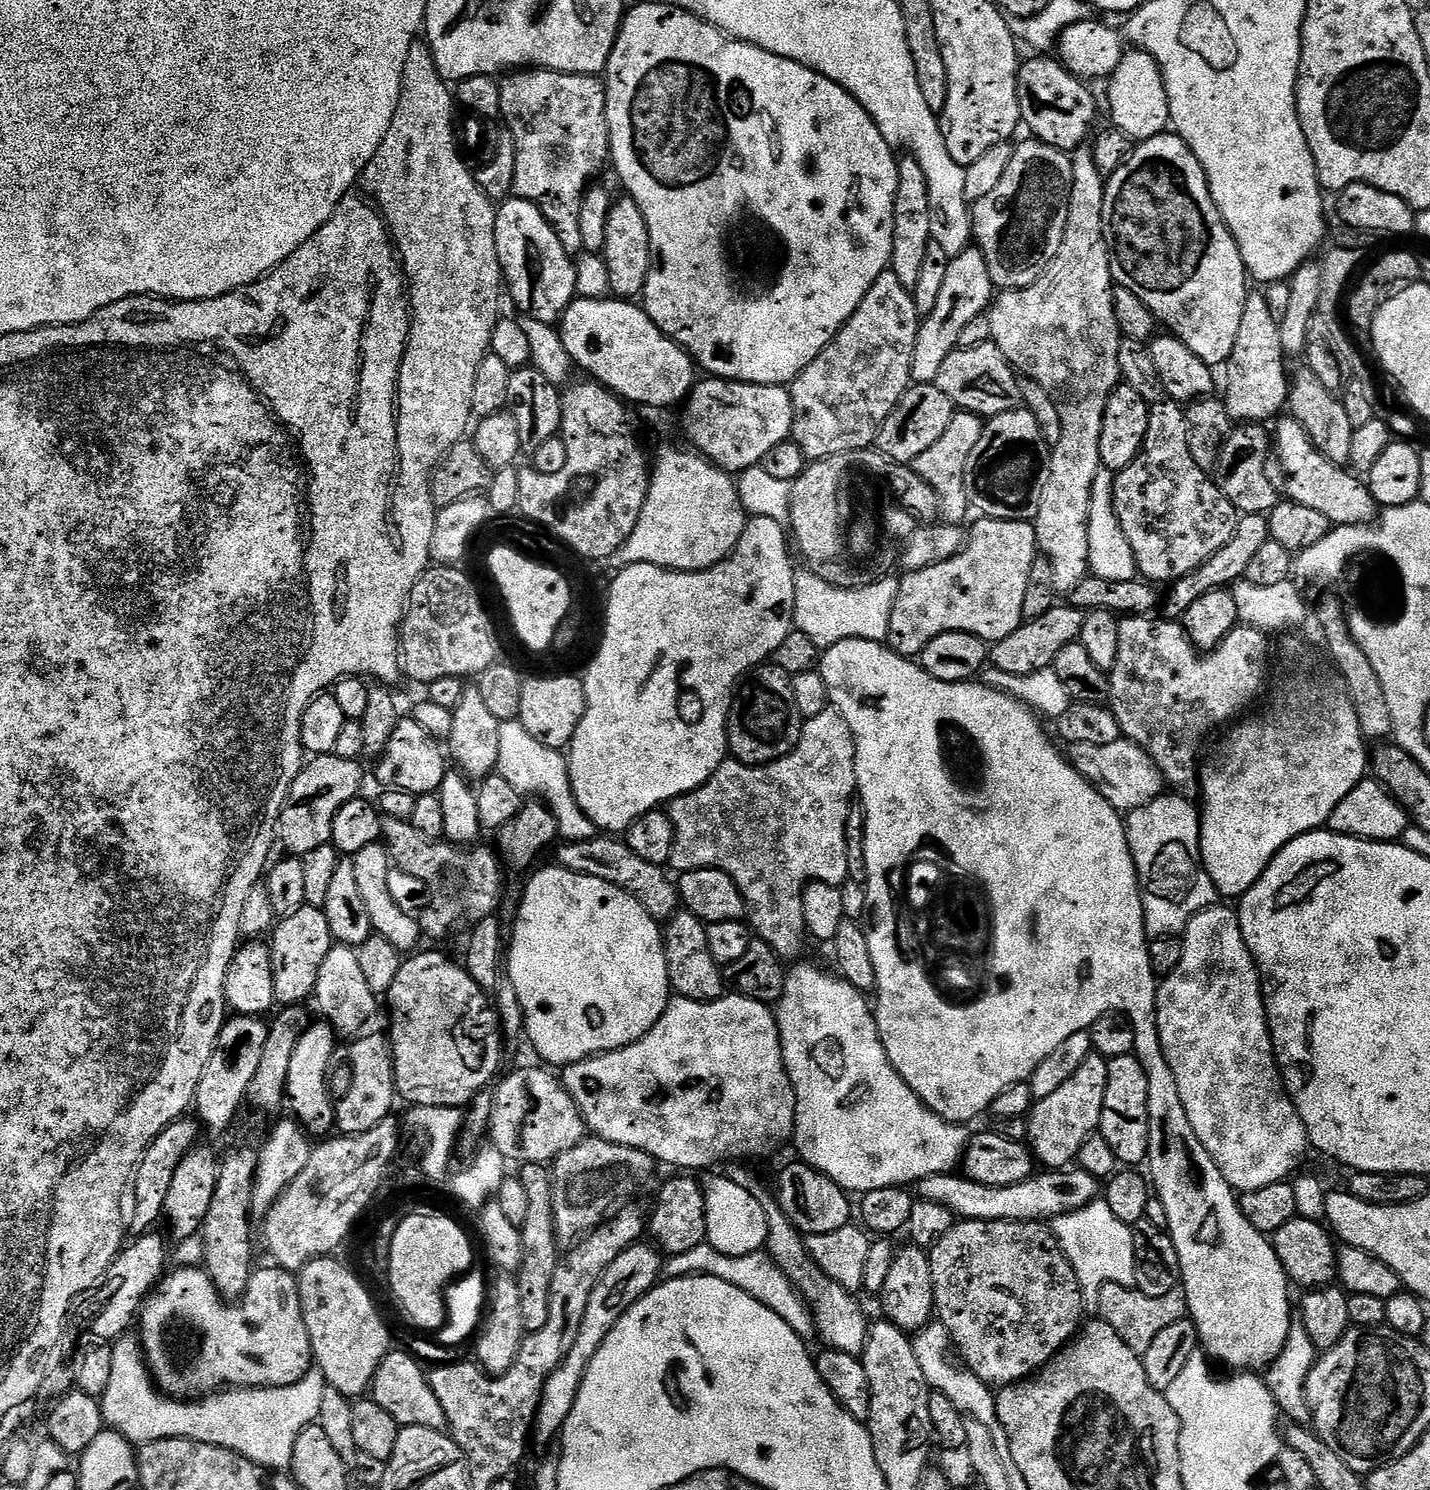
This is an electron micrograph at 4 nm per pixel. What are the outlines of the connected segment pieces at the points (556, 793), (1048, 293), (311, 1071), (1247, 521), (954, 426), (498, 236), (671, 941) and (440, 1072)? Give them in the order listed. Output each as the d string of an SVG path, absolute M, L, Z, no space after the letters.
M519 720L503 721L500 732L498 762L495 769L498 775L506 778L506 782L510 782L514 790L527 795L529 792L532 795L529 797L539 798L547 804L558 822L560 836L565 841L591 840L597 835L596 825L590 822L590 818L586 818L586 814L574 798L567 755L550 746L542 746L542 742L538 742L538 738L533 738L530 730L526 730L526 726L522 726Z
M1081 146L1071 153L1072 157L1072 189L1070 190L1070 206L1068 207L1068 217L1066 218L1066 234L1062 234L1062 246L1058 246L1058 254L1048 263L1047 270L1039 276L1028 288L1013 288L1004 290L995 297L990 311L987 313L992 331L991 343L1006 354L1006 358L1011 362L1012 367L1017 373L1023 374L1027 379L1038 382L1054 398L1054 406L1058 406L1058 418L1060 419L1060 440L1051 445L1052 461L1050 462L1050 474L1046 478L1046 486L1042 486L1042 502L1038 506L1038 514L1035 518L1036 542L1043 559L1050 562L1054 570L1054 586L1057 593L1071 594L1074 586L1082 582L1090 574L1088 559L1090 558L1090 534L1088 533L1088 519L1090 518L1090 498L1092 497L1092 487L1096 472L1100 469L1100 434L1102 432L1102 418L1104 417L1104 406L1110 394L1121 383L1122 377L1118 366L1118 350L1120 349L1121 335L1118 326L1118 318L1114 314L1114 281L1110 270L1110 254L1106 246L1104 237L1104 227L1102 226L1102 202L1104 201L1104 185L1106 176L1100 172L1095 164L1095 154L1093 149L1088 146Z
M327 1022L319 1023L309 1023L302 1036L298 1038L298 1046L294 1046L294 1054L290 1058L290 1074L288 1075L288 1091L286 1093L287 1107L289 1109L292 1107L293 1113L291 1112L291 1115L298 1121L301 1129L314 1138L315 1136L320 1136L316 1138L327 1137L336 1127L332 1094L328 1082L328 1067L330 1066L330 1058L336 1053L338 1037Z
M1262 513L1241 515L1234 530L1234 538L1230 538L1230 542L1226 542L1226 546L1222 546L1222 550L1218 550L1218 554L1214 554L1205 564L1198 566L1198 570L1186 574L1169 587L1172 589L1169 590L1168 596L1166 592L1162 600L1163 615L1168 618L1183 617L1184 612L1190 610L1190 606L1194 606L1194 602L1198 602L1198 598L1202 598L1202 594L1210 594L1210 590L1228 588L1237 580L1244 579L1250 562L1258 555L1258 550L1262 546L1266 546L1269 539L1267 515Z
M957 411L952 417L950 426L946 426L946 432L930 450L925 450L923 454L918 454L914 461L914 471L927 482L936 492L938 501L938 512L943 523L963 525L964 519L970 513L970 505L966 498L966 482L964 481L964 471L966 470L966 458L970 450L974 450L974 442L982 438L982 430L985 421L974 412Z
M514 196L496 211L495 246L505 285L520 312L540 322L555 325L575 299L576 266L549 221L536 204Z
M687 910L676 911L671 918L663 925L664 953L666 954L666 966L668 967L668 983L671 991L676 996L684 996L687 1000L719 1000L726 992L726 981L721 965L714 962L714 958L708 949L706 934L708 929L705 924L694 914Z
M419 952L409 955L401 963L398 978L394 978L394 986L390 986L386 997L386 1035L392 1045L396 1095L408 1106L463 1109L479 1092L489 1087L492 1079L491 1084L501 1075L500 1059L504 1056L504 1046L500 1042L502 1025L489 993L470 978L463 963L456 961L455 964L440 952Z

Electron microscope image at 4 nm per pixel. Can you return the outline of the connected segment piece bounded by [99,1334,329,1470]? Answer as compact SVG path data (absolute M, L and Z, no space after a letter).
M125 1334L111 1345L114 1362L106 1394L99 1397L104 1423L133 1445L155 1440L193 1440L210 1446L222 1446L242 1454L261 1469L291 1469L294 1442L306 1426L319 1421L322 1398L329 1388L320 1369L312 1367L298 1383L281 1388L229 1387L229 1392L213 1390L195 1400L177 1400L159 1391L146 1363L142 1345L135 1335Z

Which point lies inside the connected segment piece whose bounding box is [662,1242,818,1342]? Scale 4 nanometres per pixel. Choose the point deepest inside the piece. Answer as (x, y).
(756, 1273)

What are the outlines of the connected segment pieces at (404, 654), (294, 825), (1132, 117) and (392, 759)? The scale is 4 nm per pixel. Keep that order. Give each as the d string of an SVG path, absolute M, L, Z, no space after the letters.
M456 566L429 567L408 600L400 629L402 672L421 686L447 676L476 678L497 663L496 628L480 601L475 582L460 570Z
M335 754L313 755L301 768L298 778L290 786L290 794L280 811L280 821L276 823L276 836L284 843L285 853L302 858L310 850L331 841L331 827L335 815L348 802L361 795L360 787L364 784L364 772L360 769L361 761L347 760Z
M1143 50L1125 51L1107 84L1108 108L1112 111L1111 123L1133 141L1149 140L1161 135L1169 127L1170 106L1164 75L1151 54Z
M401 718L386 743L385 752L375 761L376 780L381 789L405 791L415 797L439 793L443 778L450 771L449 761L444 761L444 756L446 758L441 741L426 734L416 720Z

